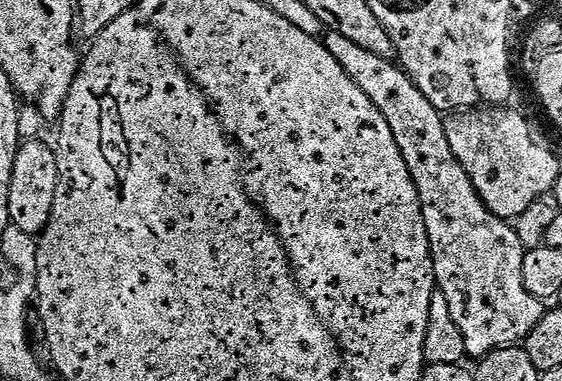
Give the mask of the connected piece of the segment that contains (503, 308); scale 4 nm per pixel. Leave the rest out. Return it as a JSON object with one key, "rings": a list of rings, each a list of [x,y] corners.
{"rings":[[[329,32],[323,42],[330,55],[334,55],[334,59],[338,59],[338,63],[350,75],[352,82],[367,95],[374,107],[378,107],[378,111],[382,111],[382,115],[390,123],[390,131],[394,131],[394,139],[406,159],[406,167],[418,191],[422,219],[426,223],[430,239],[436,288],[439,293],[446,295],[446,303],[450,303],[450,315],[454,315],[454,323],[458,323],[462,337],[466,339],[468,357],[483,359],[495,349],[519,346],[528,332],[544,317],[546,309],[537,297],[524,289],[522,263],[526,250],[519,241],[515,228],[505,218],[489,213],[470,175],[466,175],[466,171],[458,163],[450,147],[450,139],[446,139],[445,118],[432,106],[430,99],[426,99],[426,95],[418,91],[411,77],[395,60],[374,55],[372,51],[358,47],[358,44],[338,33]]]}

